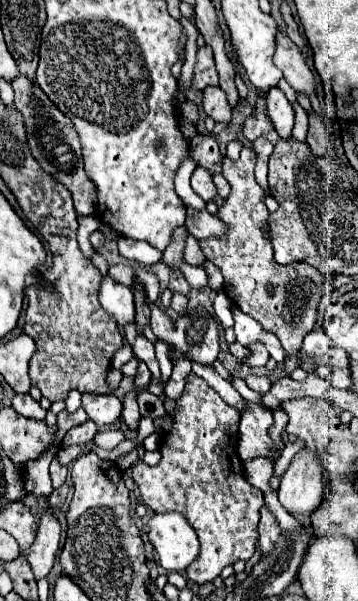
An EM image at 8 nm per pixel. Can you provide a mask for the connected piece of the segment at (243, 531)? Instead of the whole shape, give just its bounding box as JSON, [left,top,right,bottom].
[133,373,263,583]

